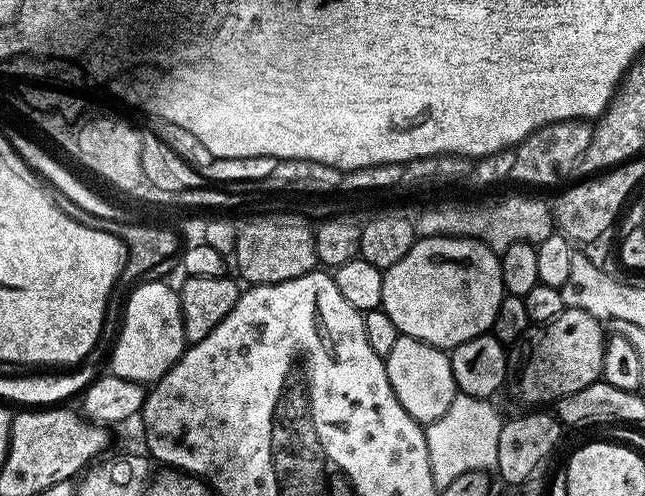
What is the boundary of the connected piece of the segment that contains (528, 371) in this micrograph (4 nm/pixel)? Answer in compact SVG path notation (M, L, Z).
M575 306L565 307L564 311L551 321L543 329L540 341L536 344L536 349L532 352L532 357L528 360L528 365L524 368L524 373L520 376L520 392L529 400L532 406L540 406L543 400L555 402L561 396L568 396L571 392L582 390L590 386L595 380L601 379L604 370L604 346L606 343L605 325L596 316L591 316L585 308Z

